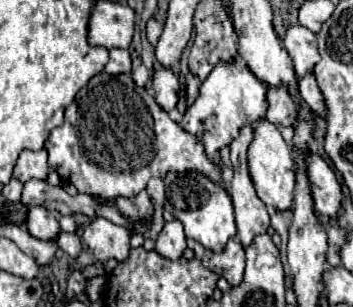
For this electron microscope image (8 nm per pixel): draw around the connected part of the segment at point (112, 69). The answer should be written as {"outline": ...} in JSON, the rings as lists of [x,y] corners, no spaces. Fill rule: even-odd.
{"outline":[[[111,49],[111,59],[105,65],[105,71],[109,75],[121,75],[121,73],[131,73],[131,55],[125,49]]]}

